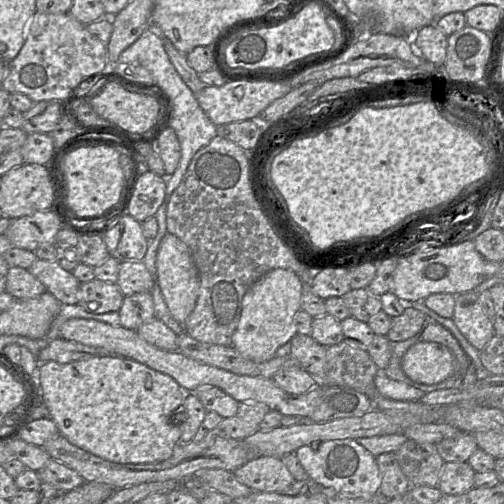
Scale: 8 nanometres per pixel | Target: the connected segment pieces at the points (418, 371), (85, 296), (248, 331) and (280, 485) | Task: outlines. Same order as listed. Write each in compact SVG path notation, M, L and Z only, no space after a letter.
M418 342L402 358L404 373L420 384L438 384L446 380L453 370L453 355L443 344Z
M96 278L81 283L77 292L78 305L94 314L118 312L124 297L116 283L108 283Z
M277 268L257 280L244 294L239 323L232 336L232 347L255 362L270 360L276 351L298 333L295 315L301 310L303 282L299 273Z
M255 457L234 472L236 479L258 492L276 492L289 488L294 477L281 458Z

